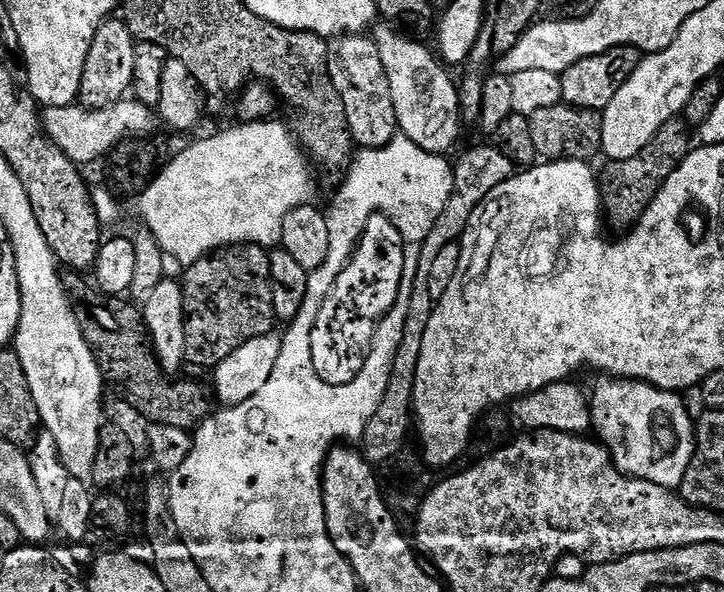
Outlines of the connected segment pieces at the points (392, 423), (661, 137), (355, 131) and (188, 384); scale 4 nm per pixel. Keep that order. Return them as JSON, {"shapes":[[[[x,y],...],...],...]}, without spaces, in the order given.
{"shapes":[[[[485,146],[462,153],[460,161],[455,161],[454,171],[452,196],[421,247],[413,294],[406,305],[408,317],[404,327],[404,340],[400,343],[396,360],[392,363],[392,377],[386,386],[382,406],[378,406],[374,418],[370,418],[362,437],[362,445],[364,444],[362,454],[372,466],[384,466],[387,465],[386,462],[394,461],[401,445],[401,436],[404,436],[404,420],[408,420],[408,384],[412,384],[412,364],[416,364],[416,348],[423,348],[420,344],[420,336],[416,336],[416,332],[424,332],[434,307],[430,294],[430,266],[434,266],[434,258],[438,258],[438,250],[442,250],[448,244],[457,243],[468,232],[470,214],[474,214],[478,205],[483,200],[487,200],[488,195],[498,186],[502,186],[502,182],[513,176],[514,165],[510,162],[510,158],[506,158],[506,154],[502,154],[497,148]]],[[[683,119],[666,122],[655,138],[641,152],[634,154],[634,158],[613,160],[607,165],[609,168],[605,170],[604,176],[602,172],[598,190],[604,197],[602,213],[610,225],[624,228],[620,230],[635,228],[642,214],[646,214],[650,202],[654,202],[658,190],[662,190],[666,178],[670,178],[670,174],[674,174],[674,170],[678,170],[680,163],[688,157],[694,144],[688,131],[689,125]]],[[[368,34],[337,36],[328,44],[326,63],[330,78],[334,82],[334,90],[338,90],[338,98],[342,98],[342,106],[346,106],[346,122],[350,122],[353,141],[361,149],[386,147],[398,135],[398,125],[394,114],[394,102],[390,98],[390,82],[386,78],[386,70],[382,66],[382,58],[378,54],[375,39]]],[[[96,294],[93,300],[76,300],[72,305],[78,318],[80,336],[86,338],[100,372],[109,385],[120,388],[124,400],[152,424],[178,426],[195,430],[213,415],[213,397],[196,380],[173,378],[160,367],[144,324],[144,313],[128,298],[105,298]]]]}

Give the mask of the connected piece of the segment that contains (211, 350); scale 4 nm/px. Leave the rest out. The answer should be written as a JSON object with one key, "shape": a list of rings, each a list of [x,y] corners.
{"shape":[[[230,244],[183,269],[184,364],[215,370],[240,344],[277,327],[268,252],[259,244]]]}

